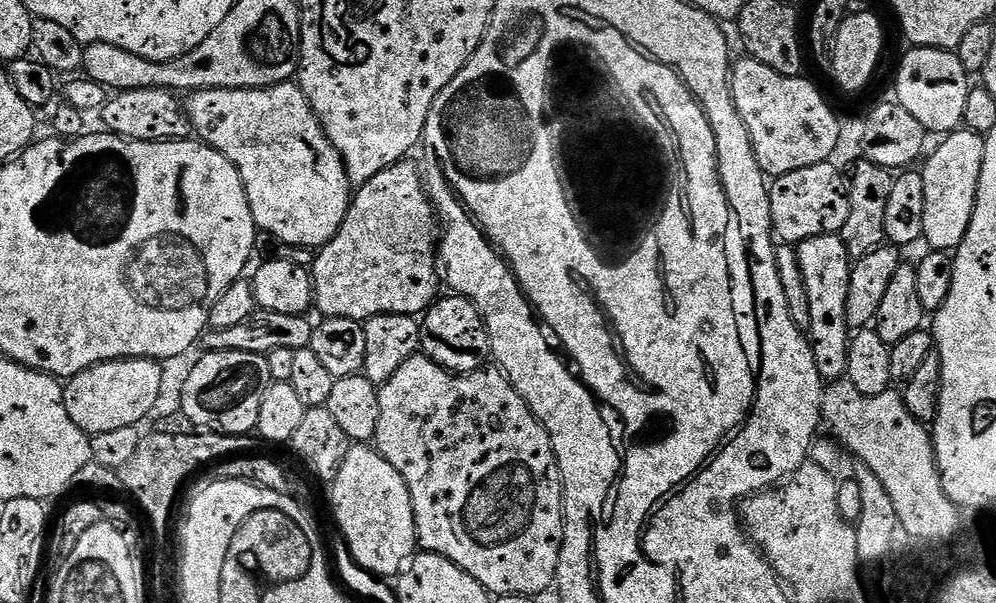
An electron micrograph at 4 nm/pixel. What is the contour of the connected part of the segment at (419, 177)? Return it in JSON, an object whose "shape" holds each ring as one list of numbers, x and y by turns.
{"shape":[[405,158,398,164,392,164,386,170,374,174,370,182,359,185,338,234,315,253,310,271,314,308,321,312,321,317,350,318,361,322,382,314,419,317,436,303,436,291,440,284,442,288,442,276,438,271,442,221,428,196,421,169,416,169,410,161]]}

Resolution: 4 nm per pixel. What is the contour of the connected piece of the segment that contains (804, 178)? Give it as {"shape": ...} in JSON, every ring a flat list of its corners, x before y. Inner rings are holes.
{"shape":[[835,163,806,166,806,170,794,170,794,174,777,176,771,181,768,189,770,198,770,218,772,231,777,241,788,246,799,246,806,238,835,236,846,226,846,217,850,215,850,194,848,193,849,177,835,168]]}

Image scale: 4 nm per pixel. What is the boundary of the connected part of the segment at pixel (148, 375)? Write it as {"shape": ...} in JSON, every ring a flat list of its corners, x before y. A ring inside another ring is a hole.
{"shape":[[106,360,103,364,96,364,92,368,82,370,77,376,71,377,64,384,64,405,66,406,66,414,70,418,70,422,74,422,74,426,78,426,78,430,82,430,89,438,98,434,107,434,110,430,122,430,122,426,130,426,131,428,143,425,143,420,155,413,156,403,162,394,162,374,163,367,155,360]]}

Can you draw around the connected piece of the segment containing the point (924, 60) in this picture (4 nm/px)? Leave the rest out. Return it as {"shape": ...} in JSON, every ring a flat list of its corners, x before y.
{"shape":[[919,46,909,47,909,52,900,60,900,69,896,72,896,96,895,99,918,122,922,122,925,133,940,132,947,134,957,131,964,123,966,114,966,102,968,101,968,89,970,87,970,74,962,66,962,62,956,57,955,51,943,48,922,48]]}

